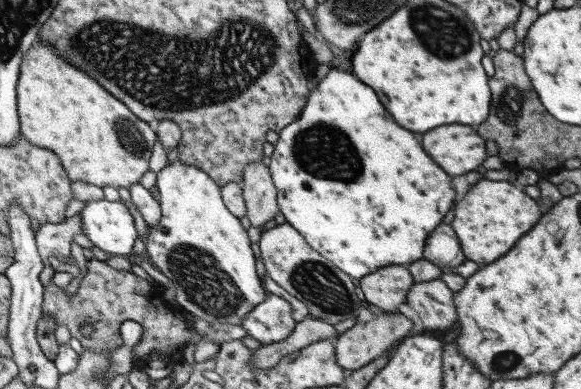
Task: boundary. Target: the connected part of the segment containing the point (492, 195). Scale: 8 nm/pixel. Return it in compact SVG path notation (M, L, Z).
M478 181L466 193L466 197L456 203L454 219L450 223L460 241L464 257L478 265L486 265L504 255L522 233L526 233L538 219L542 219L540 213L544 215L546 209L540 209L536 203L538 201L530 199L526 193L506 181Z

